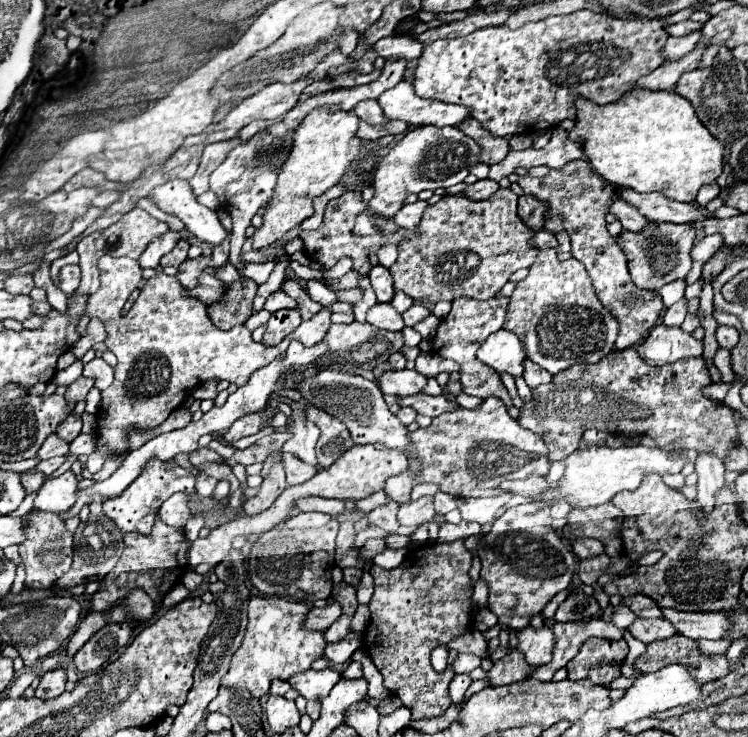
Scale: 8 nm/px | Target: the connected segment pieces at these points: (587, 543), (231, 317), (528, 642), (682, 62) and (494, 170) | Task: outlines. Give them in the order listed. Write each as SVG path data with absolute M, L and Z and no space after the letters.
M576 538L576 540L572 540L572 552L578 558L590 558L590 556L602 554L604 546L594 538Z
M254 280L232 282L230 290L226 290L226 298L222 298L222 302L214 302L214 306L208 306L208 316L214 326L230 330L238 322L246 322L252 314L252 300L256 290L258 284Z
M528 626L526 630L520 630L518 634L518 650L524 652L526 662L532 666L544 666L552 660L554 650L554 632L548 626L542 626L540 630L534 630Z
M696 46L690 54L686 54L684 58L678 58L678 60L668 60L664 62L658 70L650 72L650 76L644 76L638 86L642 88L650 88L650 90L672 90L678 82L678 78L684 74L684 72L690 72L690 70L696 70L700 60L702 60L702 54L704 54L706 46Z
M564 120L562 124L558 124L554 128L552 138L544 148L536 150L536 148L530 147L522 152L510 152L502 162L490 166L488 178L494 182L500 182L502 178L514 174L516 168L530 169L542 165L558 170L560 166L566 166L566 162L584 158L582 144L572 142L568 138L568 132L572 128L574 128L574 120Z

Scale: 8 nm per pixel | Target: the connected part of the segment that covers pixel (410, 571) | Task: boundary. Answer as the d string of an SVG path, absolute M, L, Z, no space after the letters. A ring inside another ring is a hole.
M462 540L450 544L432 542L410 552L398 568L384 570L372 566L370 570L374 594L368 604L372 618L364 632L364 650L380 670L384 688L410 708L412 720L442 716L452 704L448 686L454 678L452 662L458 652L448 650L448 666L440 674L430 664L430 652L436 646L448 646L450 640L462 636L470 628L470 558L472 554L468 554Z

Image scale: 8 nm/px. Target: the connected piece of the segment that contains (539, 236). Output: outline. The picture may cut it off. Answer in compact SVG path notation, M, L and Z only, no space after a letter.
M540 230L540 232L536 232L534 238L532 238L532 246L538 248L538 250L544 250L544 248L556 248L556 246L558 246L556 234L546 232L546 230Z

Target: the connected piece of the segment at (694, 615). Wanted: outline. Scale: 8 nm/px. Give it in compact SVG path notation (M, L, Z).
M662 608L662 616L678 630L678 634L692 640L720 640L730 628L732 622L724 612L700 614L700 612L680 612L672 608Z

